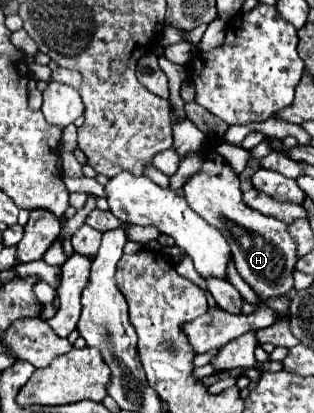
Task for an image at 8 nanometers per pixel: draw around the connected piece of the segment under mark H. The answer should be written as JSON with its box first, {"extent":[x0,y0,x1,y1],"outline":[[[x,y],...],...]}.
{"extent":[185,151,297,301],"outline":[[[215,151],[205,153],[203,169],[191,177],[185,187],[185,199],[191,209],[201,215],[209,225],[217,227],[227,243],[231,245],[233,263],[237,273],[247,281],[247,285],[257,293],[261,301],[273,297],[289,297],[293,291],[293,271],[297,263],[297,247],[291,239],[287,225],[275,217],[267,217],[243,203],[239,189],[239,177],[233,173],[231,165]]]}

